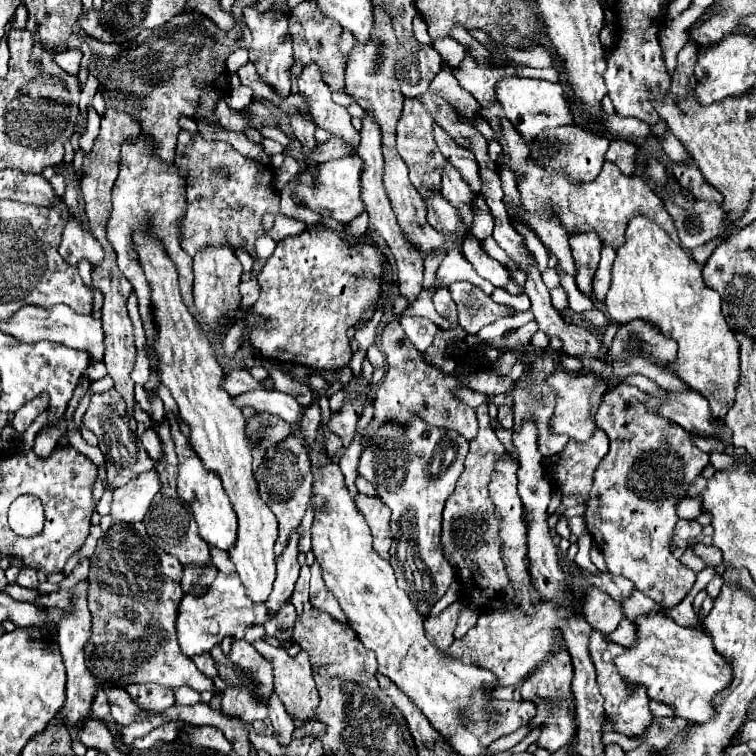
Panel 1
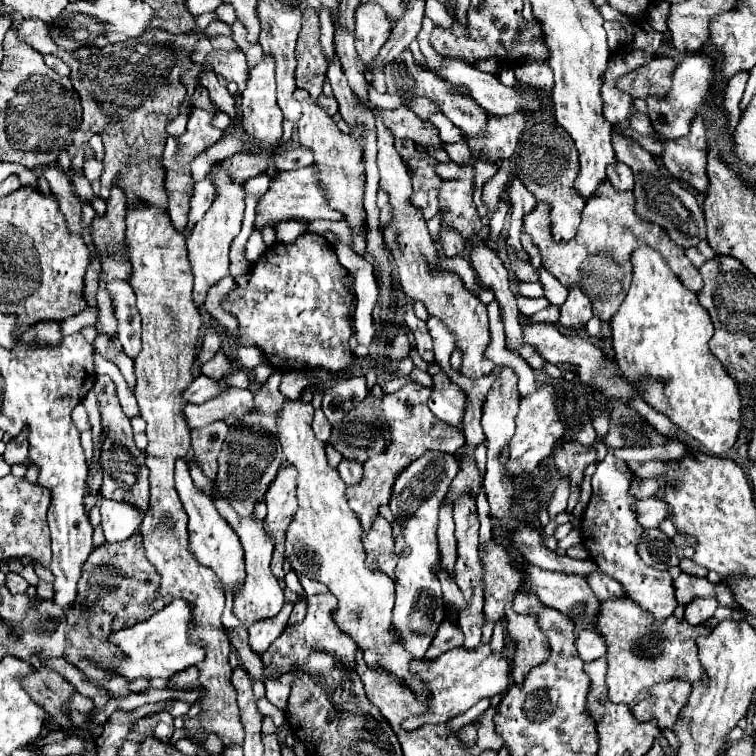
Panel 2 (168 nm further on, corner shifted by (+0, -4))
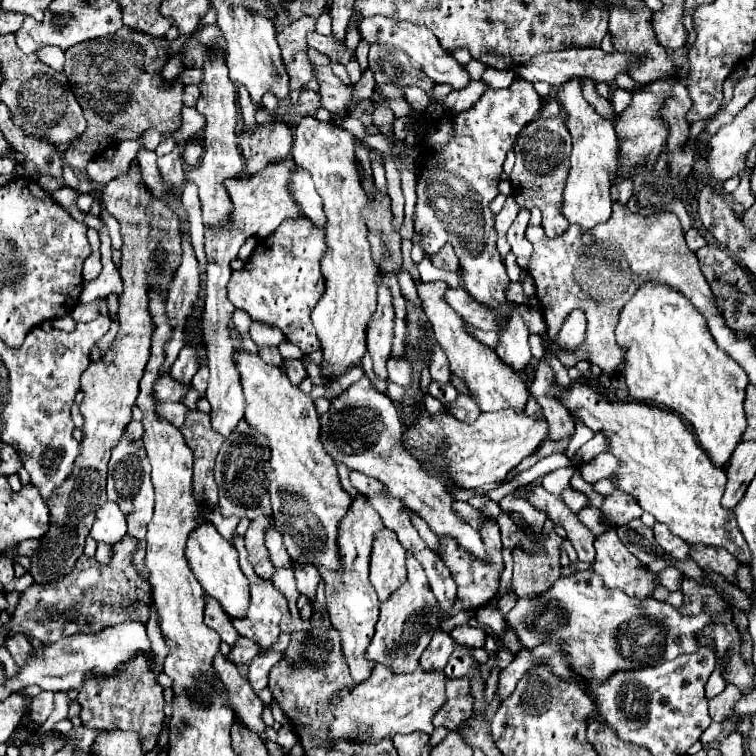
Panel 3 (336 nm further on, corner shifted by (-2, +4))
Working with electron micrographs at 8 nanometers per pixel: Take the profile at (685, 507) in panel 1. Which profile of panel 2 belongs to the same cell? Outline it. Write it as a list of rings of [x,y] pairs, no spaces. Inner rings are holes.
[[[649,497],[649,499],[639,499],[637,501],[637,505],[635,505],[635,509],[639,509],[639,525],[643,527],[643,529],[647,529],[647,527],[657,527],[663,519],[667,519],[667,515],[669,515],[669,507],[667,507],[667,503],[665,501],[661,501],[661,499],[653,499],[653,497]]]

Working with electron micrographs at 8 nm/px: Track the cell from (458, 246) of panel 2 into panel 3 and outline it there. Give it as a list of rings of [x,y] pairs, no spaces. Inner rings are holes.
[[[445,245],[437,255],[431,257],[431,263],[439,269],[447,269],[447,271],[457,271],[459,269],[459,259],[455,255],[453,245]]]

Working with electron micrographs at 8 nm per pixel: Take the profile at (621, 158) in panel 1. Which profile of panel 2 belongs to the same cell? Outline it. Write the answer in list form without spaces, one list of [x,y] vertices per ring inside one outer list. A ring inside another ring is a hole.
[[[611,165],[611,169],[607,169],[607,177],[613,183],[613,187],[621,187],[621,191],[631,191],[633,189],[633,171],[627,165]]]

